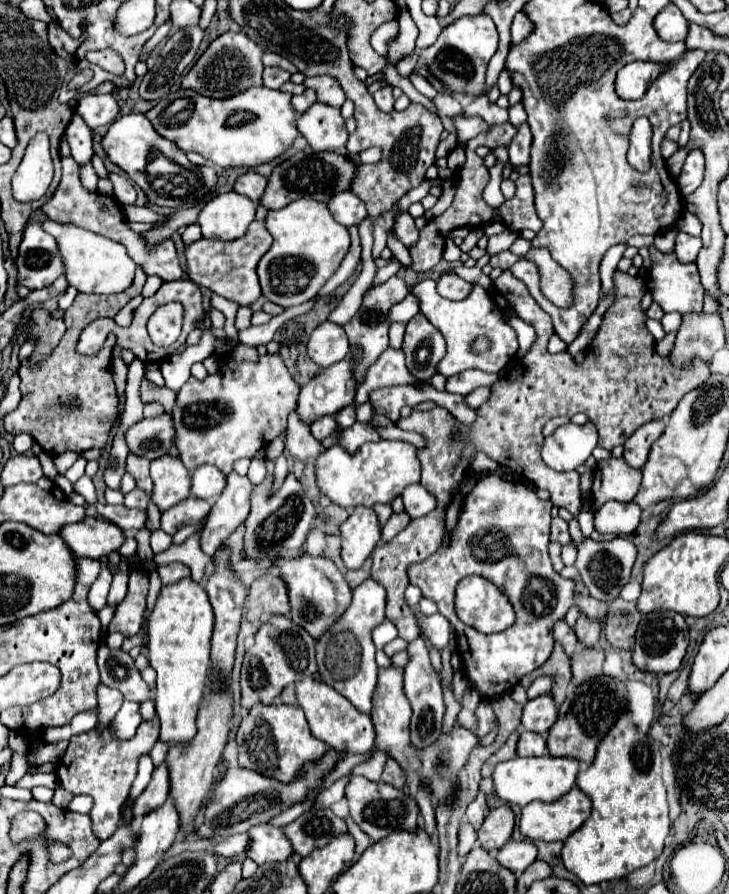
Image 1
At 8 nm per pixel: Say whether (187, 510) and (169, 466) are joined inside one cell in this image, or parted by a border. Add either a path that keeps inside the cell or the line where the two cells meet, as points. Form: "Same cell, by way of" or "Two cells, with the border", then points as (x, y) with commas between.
Two cells, with the border (162, 512), (166, 512), (168, 509), (174, 507), (174, 505), (177, 505), (178, 503), (185, 501), (186, 499), (188, 499), (188, 497), (191, 496)

